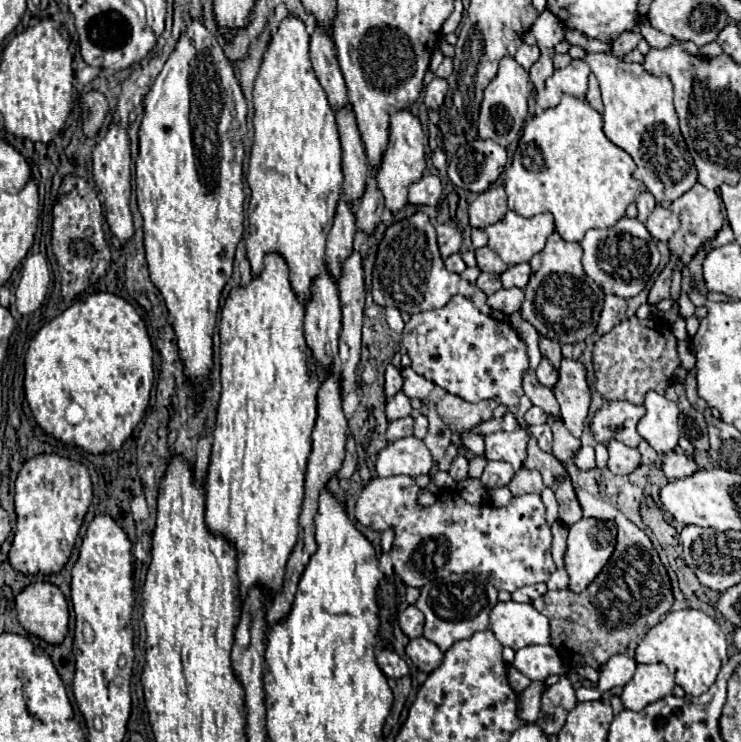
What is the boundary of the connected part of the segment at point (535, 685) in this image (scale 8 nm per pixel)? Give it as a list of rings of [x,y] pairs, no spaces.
[[[532,682],[520,696],[518,696],[518,718],[522,724],[536,722],[540,714],[540,698],[542,698],[544,682]]]

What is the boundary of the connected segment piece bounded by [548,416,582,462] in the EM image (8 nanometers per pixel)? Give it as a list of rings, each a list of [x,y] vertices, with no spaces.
[[[548,416],[548,424],[554,432],[554,456],[560,460],[560,462],[568,462],[572,458],[572,454],[580,448],[580,440],[574,438],[566,428],[564,428],[564,422],[560,418],[554,418],[554,416]]]

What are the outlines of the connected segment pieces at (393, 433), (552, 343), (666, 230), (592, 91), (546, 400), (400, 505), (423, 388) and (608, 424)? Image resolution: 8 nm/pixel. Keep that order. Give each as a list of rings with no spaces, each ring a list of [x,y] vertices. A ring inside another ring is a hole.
[[[406,416],[406,418],[400,418],[400,420],[390,422],[388,432],[386,432],[386,438],[388,438],[388,442],[394,442],[394,440],[400,440],[400,438],[412,436],[412,432],[414,432],[414,418],[412,416]]]
[[[540,338],[540,352],[542,352],[542,356],[552,364],[552,368],[556,368],[556,372],[558,372],[558,370],[560,370],[560,360],[562,360],[558,340]]]
[[[656,206],[654,212],[650,214],[648,222],[646,222],[650,236],[656,242],[668,242],[674,236],[678,226],[680,226],[680,220],[672,214],[672,210],[666,210],[662,206]]]
[[[590,74],[590,82],[588,82],[588,92],[586,92],[586,102],[598,110],[602,114],[604,106],[602,106],[602,98],[600,98],[600,88],[598,88],[598,80],[594,74]]]
[[[528,368],[528,372],[524,372],[524,394],[530,398],[530,402],[534,406],[540,406],[542,410],[546,410],[548,414],[558,416],[558,408],[556,408],[556,398],[552,394],[552,390],[542,388],[536,380],[536,372],[532,368]]]
[[[388,476],[388,478],[374,478],[364,492],[360,494],[356,502],[356,518],[360,524],[372,528],[372,530],[386,530],[394,528],[396,538],[392,546],[390,560],[394,564],[396,574],[404,580],[406,586],[422,588],[434,578],[444,578],[452,572],[464,574],[464,572],[476,572],[482,580],[488,580],[498,590],[514,592],[526,584],[538,584],[546,582],[552,572],[556,572],[556,566],[550,556],[552,546],[552,532],[550,526],[544,520],[544,504],[540,496],[526,494],[520,498],[514,498],[506,508],[496,508],[492,504],[472,506],[468,504],[458,490],[446,490],[438,496],[434,506],[420,508],[418,502],[420,488],[414,482],[414,478],[408,476]]]
[[[402,368],[402,378],[404,378],[404,388],[402,392],[408,396],[408,398],[420,398],[420,400],[426,400],[428,394],[432,392],[434,384],[430,380],[426,380],[424,376],[416,374],[412,368]]]
[[[608,402],[594,416],[590,430],[596,442],[608,444],[612,438],[636,448],[640,444],[640,434],[636,432],[638,420],[644,416],[644,406],[630,402]]]

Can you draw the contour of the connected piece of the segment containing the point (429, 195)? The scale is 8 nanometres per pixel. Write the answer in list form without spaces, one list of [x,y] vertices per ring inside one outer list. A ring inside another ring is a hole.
[[[424,174],[418,182],[414,182],[408,188],[408,202],[416,206],[420,204],[436,206],[440,198],[442,198],[442,184],[440,178],[434,174]]]

